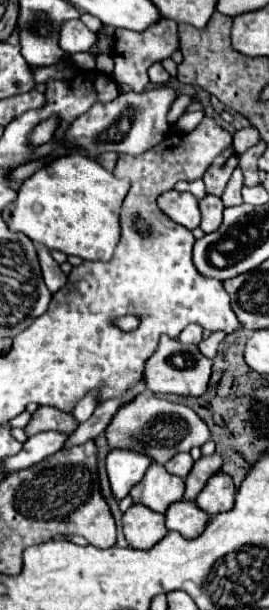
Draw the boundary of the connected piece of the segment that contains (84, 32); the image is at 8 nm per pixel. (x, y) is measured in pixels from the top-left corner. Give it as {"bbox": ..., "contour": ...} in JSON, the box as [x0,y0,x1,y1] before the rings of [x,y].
{"bbox":[61,19,97,55],"contour":[[[79,19],[63,23],[61,49],[67,51],[69,55],[73,55],[77,51],[89,51],[91,45],[95,43],[95,39],[97,39],[97,35],[93,31],[89,31]]]}

